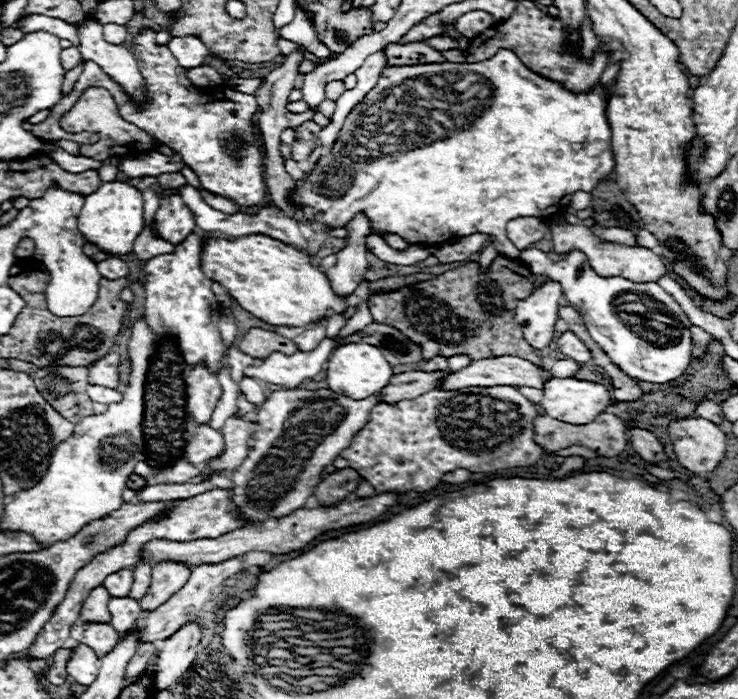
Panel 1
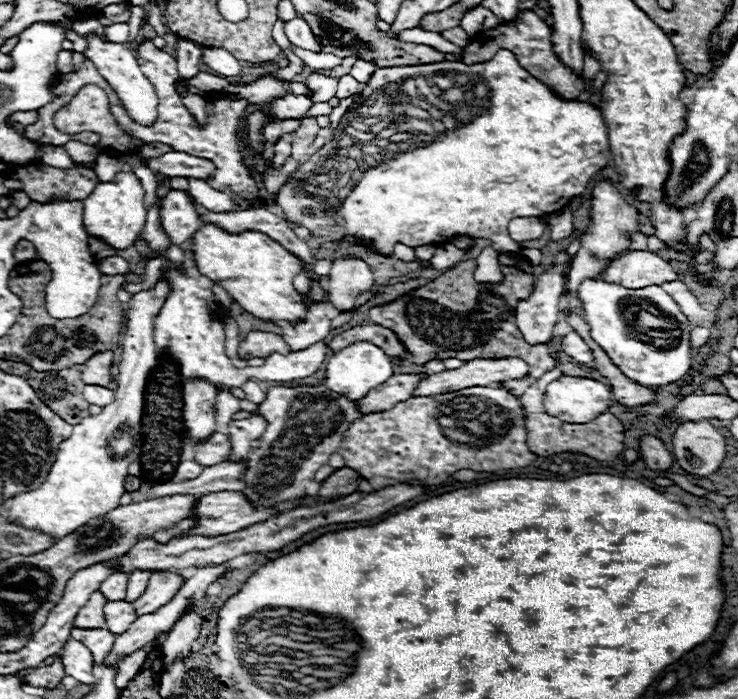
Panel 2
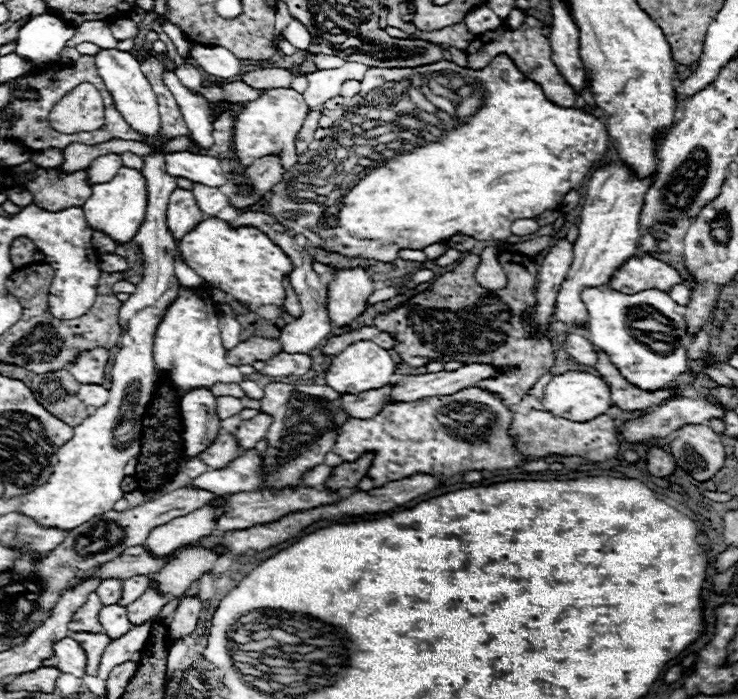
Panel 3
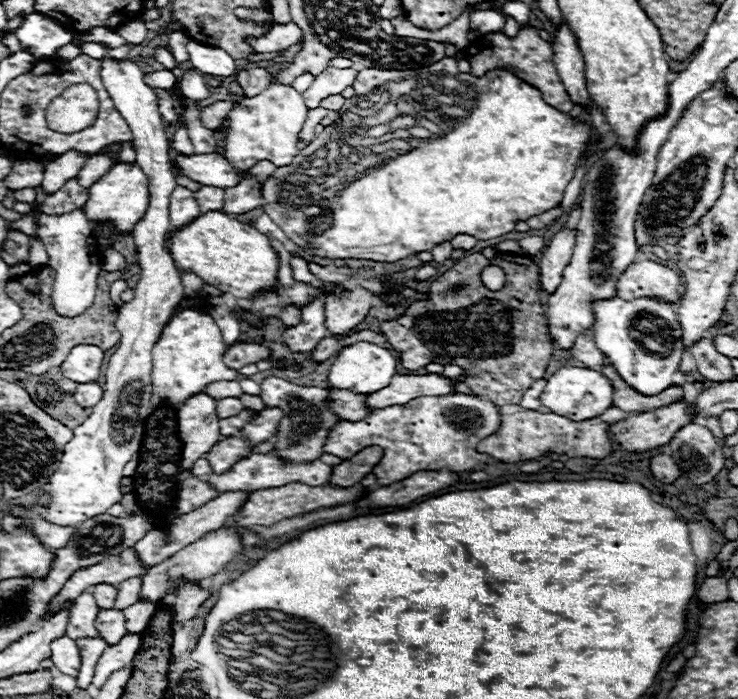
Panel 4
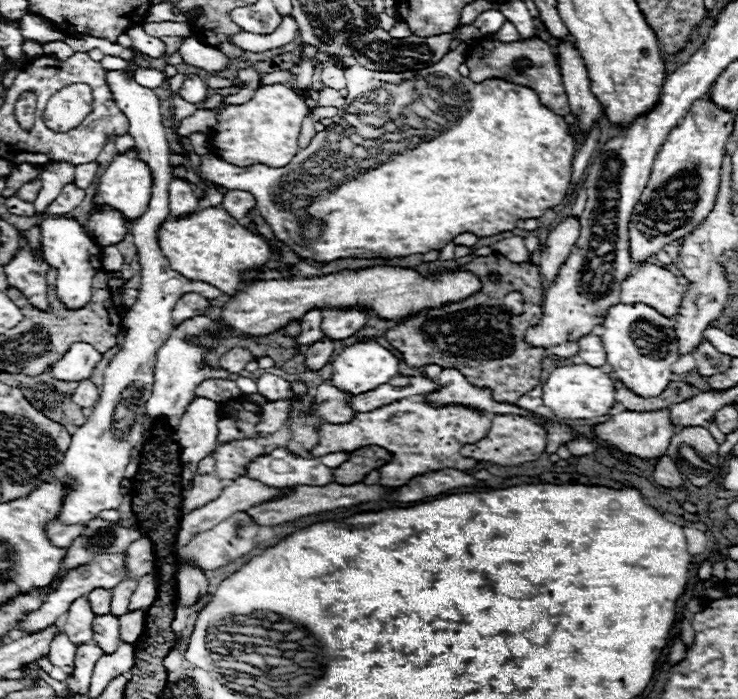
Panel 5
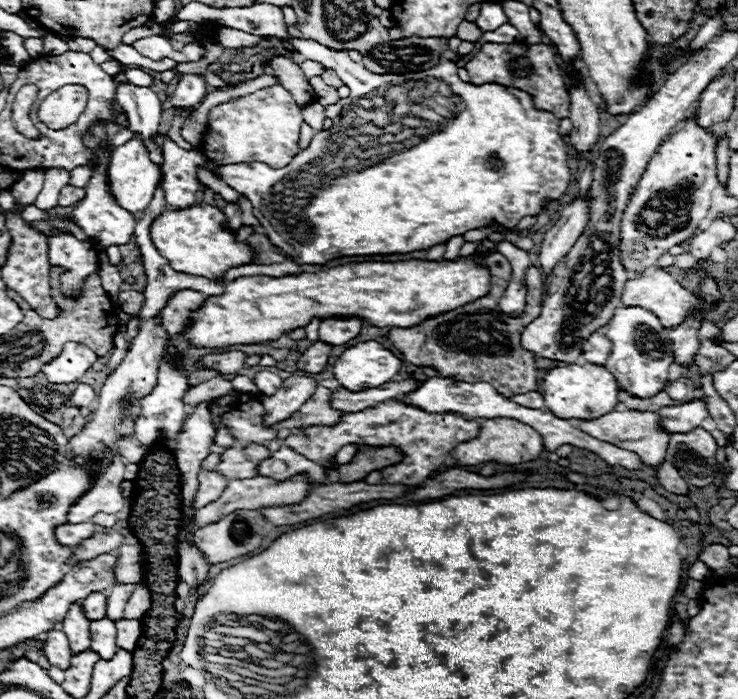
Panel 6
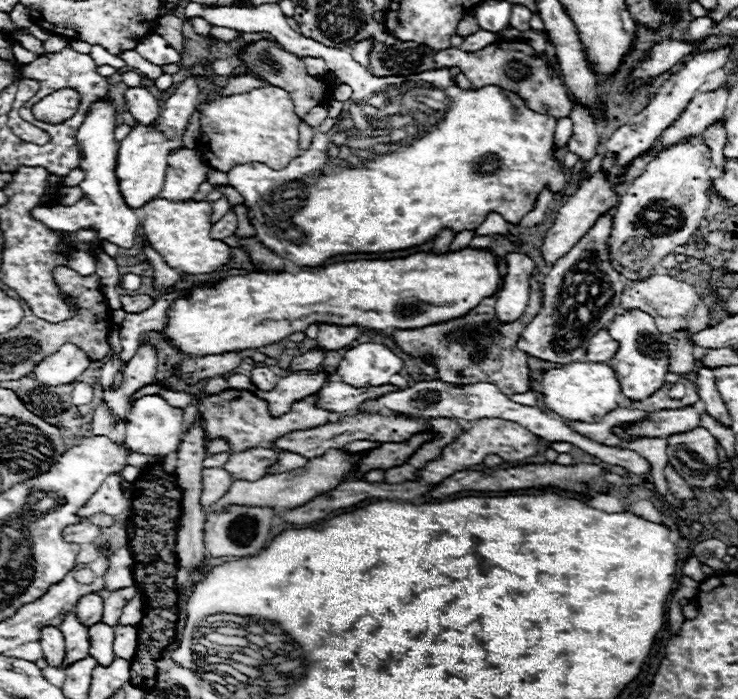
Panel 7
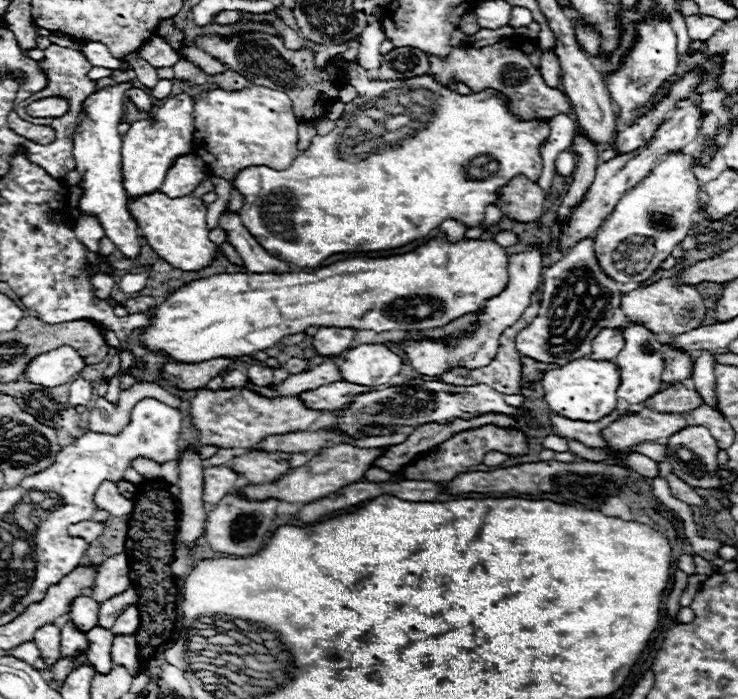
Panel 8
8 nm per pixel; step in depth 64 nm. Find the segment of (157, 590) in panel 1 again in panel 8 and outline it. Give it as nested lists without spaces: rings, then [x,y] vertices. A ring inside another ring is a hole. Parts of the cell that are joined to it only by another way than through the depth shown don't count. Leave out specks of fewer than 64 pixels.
[[[116,634],[112,644],[112,658],[116,664],[122,664],[130,670],[132,676],[138,676],[138,644],[132,634]]]

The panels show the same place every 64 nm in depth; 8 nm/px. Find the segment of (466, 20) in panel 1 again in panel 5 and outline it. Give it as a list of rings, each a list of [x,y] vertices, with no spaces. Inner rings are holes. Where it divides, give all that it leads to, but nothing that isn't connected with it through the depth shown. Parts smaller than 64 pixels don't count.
[[[486,10],[486,12],[478,14],[478,18],[472,22],[472,26],[476,26],[482,34],[496,34],[504,22],[506,22],[506,18],[500,10]]]

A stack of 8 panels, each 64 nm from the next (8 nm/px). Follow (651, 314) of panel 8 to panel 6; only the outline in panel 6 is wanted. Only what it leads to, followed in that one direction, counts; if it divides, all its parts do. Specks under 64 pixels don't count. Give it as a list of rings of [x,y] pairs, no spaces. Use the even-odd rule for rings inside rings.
[[[648,268],[644,270],[638,278],[632,278],[624,284],[624,292],[622,292],[622,304],[624,306],[642,306],[654,314],[658,314],[658,318],[664,322],[666,328],[678,326],[692,308],[698,306],[696,296],[686,290],[684,286],[680,286],[674,276],[670,276],[664,270],[656,270],[656,268]],[[704,320],[704,322],[702,322],[702,328],[698,330],[700,340],[716,340],[718,334],[720,334],[720,328],[716,328],[714,324],[710,324],[708,320]]]

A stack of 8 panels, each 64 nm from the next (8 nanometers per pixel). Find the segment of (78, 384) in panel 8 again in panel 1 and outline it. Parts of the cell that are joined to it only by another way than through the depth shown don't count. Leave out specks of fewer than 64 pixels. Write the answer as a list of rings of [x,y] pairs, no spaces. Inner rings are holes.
[[[88,386],[88,394],[94,402],[100,402],[100,404],[112,404],[122,400],[122,392],[106,386]]]

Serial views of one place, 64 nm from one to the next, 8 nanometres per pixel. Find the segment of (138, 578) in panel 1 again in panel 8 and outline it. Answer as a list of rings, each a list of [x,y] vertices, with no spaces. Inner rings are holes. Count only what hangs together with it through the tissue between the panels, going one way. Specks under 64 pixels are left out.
[[[128,588],[116,596],[112,596],[110,600],[102,602],[100,606],[100,614],[98,614],[98,626],[106,626],[112,628],[118,614],[122,614],[122,610],[126,610],[126,606],[138,602],[138,594],[134,588]]]

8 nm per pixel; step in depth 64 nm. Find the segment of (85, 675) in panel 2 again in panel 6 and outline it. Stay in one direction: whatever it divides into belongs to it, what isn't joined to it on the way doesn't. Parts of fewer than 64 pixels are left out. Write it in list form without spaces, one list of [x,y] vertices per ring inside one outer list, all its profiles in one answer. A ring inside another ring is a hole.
[[[50,630],[46,632],[46,644],[44,644],[44,654],[52,666],[58,666],[66,670],[70,666],[72,650],[68,644],[68,638],[60,630]]]

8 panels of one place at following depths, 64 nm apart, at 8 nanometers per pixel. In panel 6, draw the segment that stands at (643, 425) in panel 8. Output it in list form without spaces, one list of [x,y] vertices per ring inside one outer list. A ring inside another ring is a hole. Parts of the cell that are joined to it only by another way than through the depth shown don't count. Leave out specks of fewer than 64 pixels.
[[[696,398],[692,402],[662,408],[660,414],[662,414],[662,426],[670,434],[674,434],[674,430],[694,430],[694,426],[700,426],[700,420],[708,418],[708,408],[704,400]]]

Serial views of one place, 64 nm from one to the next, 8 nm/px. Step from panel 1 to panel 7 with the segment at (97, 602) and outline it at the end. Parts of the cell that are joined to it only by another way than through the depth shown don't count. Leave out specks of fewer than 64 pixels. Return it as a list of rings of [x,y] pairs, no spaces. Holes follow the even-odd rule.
[[[72,610],[70,614],[66,614],[66,618],[60,624],[60,630],[64,634],[64,642],[66,642],[66,664],[76,662],[78,658],[86,658],[88,656],[88,648],[90,648],[90,638],[88,638],[88,626],[84,626],[76,612]]]

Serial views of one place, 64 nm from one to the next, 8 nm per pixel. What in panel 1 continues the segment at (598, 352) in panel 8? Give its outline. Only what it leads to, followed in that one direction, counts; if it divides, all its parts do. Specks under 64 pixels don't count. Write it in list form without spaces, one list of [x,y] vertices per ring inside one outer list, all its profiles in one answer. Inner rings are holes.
[[[570,330],[558,336],[556,346],[558,346],[558,350],[560,350],[562,354],[566,354],[568,358],[572,358],[572,360],[576,360],[576,362],[588,362],[588,360],[592,360],[590,350],[588,350],[588,348],[584,346],[584,342],[582,342],[574,332],[570,332]]]

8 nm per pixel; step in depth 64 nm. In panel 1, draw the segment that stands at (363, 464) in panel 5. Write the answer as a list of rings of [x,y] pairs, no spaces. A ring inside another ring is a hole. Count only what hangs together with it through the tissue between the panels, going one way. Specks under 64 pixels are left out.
[[[344,468],[326,476],[318,484],[314,496],[320,502],[320,506],[334,506],[346,496],[350,496],[360,482],[362,482],[362,476],[354,468]]]

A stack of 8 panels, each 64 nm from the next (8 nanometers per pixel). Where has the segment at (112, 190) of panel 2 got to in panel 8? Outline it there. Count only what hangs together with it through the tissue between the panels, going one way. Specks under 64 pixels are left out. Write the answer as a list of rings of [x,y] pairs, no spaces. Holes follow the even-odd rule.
[[[186,92],[170,96],[152,118],[134,122],[130,130],[122,136],[122,186],[128,198],[136,200],[146,194],[158,192],[174,158],[188,154],[192,150],[190,142],[194,132],[192,126],[194,102],[196,100]]]

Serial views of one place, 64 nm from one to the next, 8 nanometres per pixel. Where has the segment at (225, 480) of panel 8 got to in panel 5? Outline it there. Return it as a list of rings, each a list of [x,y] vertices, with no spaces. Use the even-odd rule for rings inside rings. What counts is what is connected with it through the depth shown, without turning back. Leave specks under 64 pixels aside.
[[[196,474],[192,478],[192,482],[188,482],[184,488],[180,510],[192,512],[192,510],[204,506],[206,502],[212,502],[214,498],[218,498],[218,494],[222,494],[222,488],[224,488],[224,482],[218,476]]]

